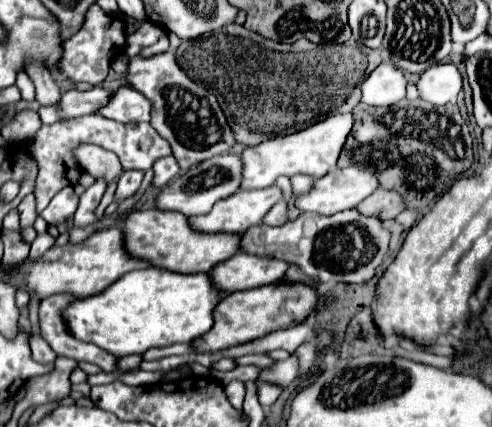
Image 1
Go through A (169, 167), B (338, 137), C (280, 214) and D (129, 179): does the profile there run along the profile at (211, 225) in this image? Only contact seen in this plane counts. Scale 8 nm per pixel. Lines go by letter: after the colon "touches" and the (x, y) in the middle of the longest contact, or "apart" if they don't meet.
A: apart
B: touches (257, 188)
C: touches (269, 209)
D: apart

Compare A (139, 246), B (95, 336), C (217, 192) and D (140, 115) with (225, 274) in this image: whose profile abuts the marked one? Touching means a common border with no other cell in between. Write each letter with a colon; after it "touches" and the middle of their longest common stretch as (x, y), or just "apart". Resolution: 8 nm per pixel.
A: touches (222, 260)
B: touches (214, 284)
C: apart
D: apart

